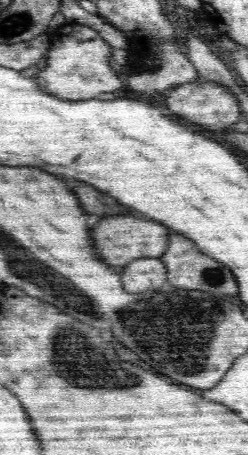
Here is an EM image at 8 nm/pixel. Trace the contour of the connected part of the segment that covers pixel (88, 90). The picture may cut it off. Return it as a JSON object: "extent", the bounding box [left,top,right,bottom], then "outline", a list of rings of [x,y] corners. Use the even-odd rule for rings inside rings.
{"extent":[34,23,124,101],"outline":[[[80,23],[70,24],[59,31],[59,38],[56,39],[56,42],[51,43],[46,62],[38,66],[40,73],[34,80],[36,80],[44,90],[52,93],[54,96],[60,97],[60,99],[66,100],[72,99],[78,101],[94,99],[94,97],[98,98],[100,93],[116,91],[116,89],[120,89],[120,87],[124,87],[124,85],[121,77],[118,76],[116,71],[110,66],[112,48],[113,47],[106,42],[106,39],[102,38],[102,35],[98,34],[98,31],[94,30],[94,28]]]}

